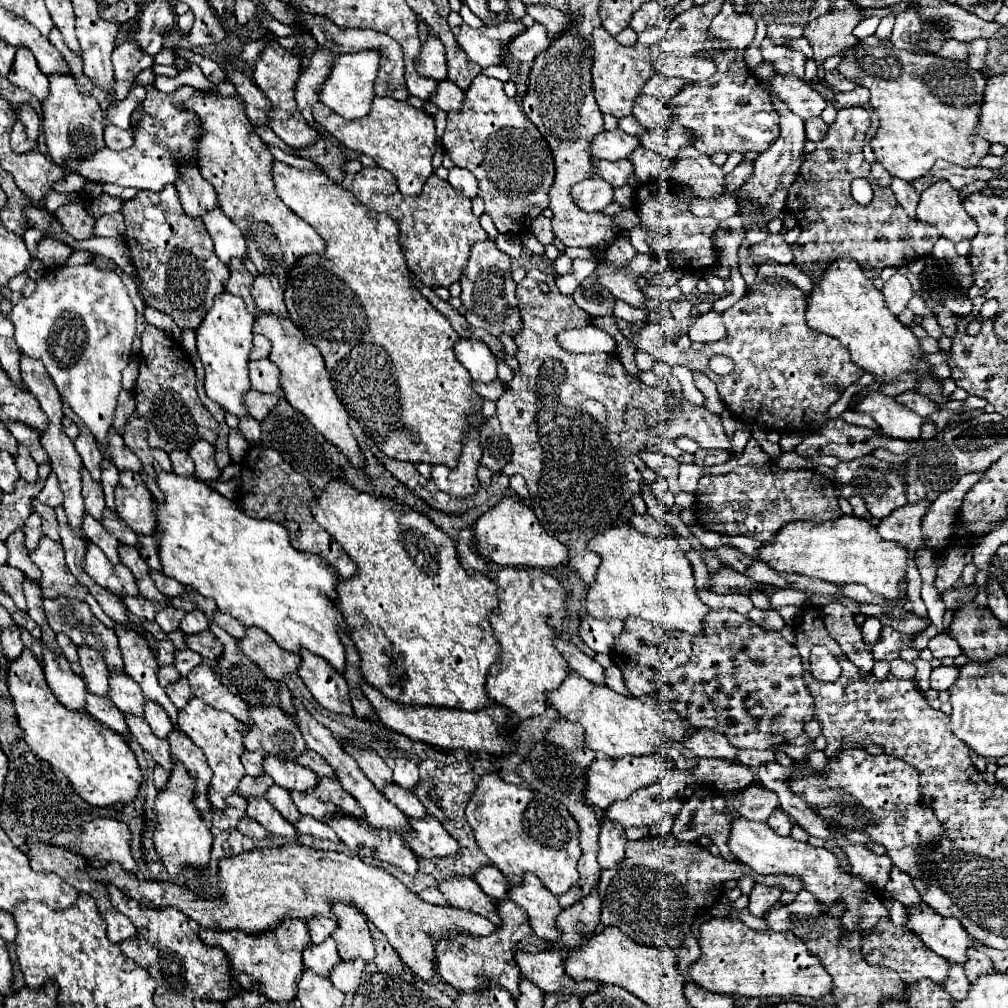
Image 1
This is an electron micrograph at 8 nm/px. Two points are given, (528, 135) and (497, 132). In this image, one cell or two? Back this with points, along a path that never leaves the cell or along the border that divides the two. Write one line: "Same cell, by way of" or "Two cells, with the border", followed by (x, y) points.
Same cell, by way of (513, 131)

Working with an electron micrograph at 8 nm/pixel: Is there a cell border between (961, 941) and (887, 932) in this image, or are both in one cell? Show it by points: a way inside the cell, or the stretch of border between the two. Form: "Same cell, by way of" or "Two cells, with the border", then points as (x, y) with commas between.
Two cells, with the border (907, 926), (907, 928), (917, 933), (917, 936), (923, 940), (925, 946), (928, 946), (935, 954), (942, 956), (945, 960), (952, 963)

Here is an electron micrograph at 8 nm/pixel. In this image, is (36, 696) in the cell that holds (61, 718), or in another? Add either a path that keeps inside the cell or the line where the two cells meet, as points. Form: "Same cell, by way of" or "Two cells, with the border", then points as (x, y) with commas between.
Same cell, by way of (45, 705)

